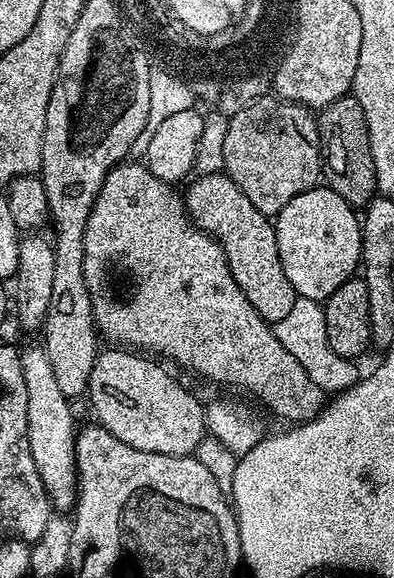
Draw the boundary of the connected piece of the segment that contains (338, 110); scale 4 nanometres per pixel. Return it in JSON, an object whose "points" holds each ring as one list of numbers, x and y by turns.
{"points":[[346,95,335,99,326,109,320,110,322,128,327,129,325,134,325,156,321,161,323,166,323,181,328,188,335,191,335,195,343,195,347,203,354,207,364,207,373,200,377,193,377,180,375,179,375,159,371,159,371,143,367,131,367,119,363,115,363,107,353,96]]}

